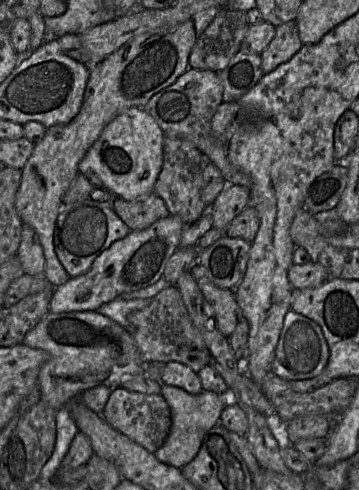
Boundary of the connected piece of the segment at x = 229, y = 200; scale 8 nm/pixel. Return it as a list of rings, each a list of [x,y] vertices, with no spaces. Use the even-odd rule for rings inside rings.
[[[227,184],[211,205],[214,228],[226,230],[230,222],[250,205],[249,188],[241,185]]]

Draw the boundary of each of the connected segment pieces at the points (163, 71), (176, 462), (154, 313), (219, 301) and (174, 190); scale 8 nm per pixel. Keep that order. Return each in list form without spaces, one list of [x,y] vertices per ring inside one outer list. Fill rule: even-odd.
[[[192,19],[174,27],[153,30],[133,37],[103,61],[90,67],[82,105],[74,119],[67,124],[48,127],[44,137],[34,144],[33,152],[22,168],[21,183],[15,197],[15,209],[23,225],[31,226],[39,236],[46,261],[43,275],[52,286],[60,286],[71,278],[55,252],[54,230],[63,206],[63,195],[79,173],[80,161],[99,138],[106,125],[118,114],[131,107],[142,107],[154,94],[172,85],[189,68],[189,54],[196,39],[197,34]]]
[[[162,384],[161,388],[160,394],[171,410],[172,425],[168,437],[154,455],[160,462],[181,469],[198,454],[207,432],[220,424],[223,409],[237,402],[236,395],[232,390],[223,394],[202,390],[199,394],[192,395],[175,386]]]
[[[170,285],[151,299],[150,304],[129,314],[129,331],[135,340],[143,363],[179,362],[198,372],[209,365],[210,354],[201,334],[194,327],[176,285]]]
[[[195,264],[190,269],[190,273],[198,283],[204,298],[214,309],[218,330],[228,338],[234,332],[240,318],[234,290],[215,286],[201,265]]]
[[[166,137],[164,139],[163,165],[154,186],[154,193],[162,198],[170,215],[184,224],[195,222],[205,211],[206,204],[201,199],[202,174],[210,164],[209,158],[192,142]]]

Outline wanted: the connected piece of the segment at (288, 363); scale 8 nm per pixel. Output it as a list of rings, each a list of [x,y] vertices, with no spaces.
[[[292,308],[286,313],[275,348],[272,371],[285,381],[310,379],[320,375],[329,360],[329,347],[321,327]]]

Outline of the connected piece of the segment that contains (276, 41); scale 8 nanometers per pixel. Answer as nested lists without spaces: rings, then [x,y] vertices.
[[[295,20],[276,26],[275,37],[261,53],[263,73],[270,73],[279,65],[289,61],[302,46]]]

